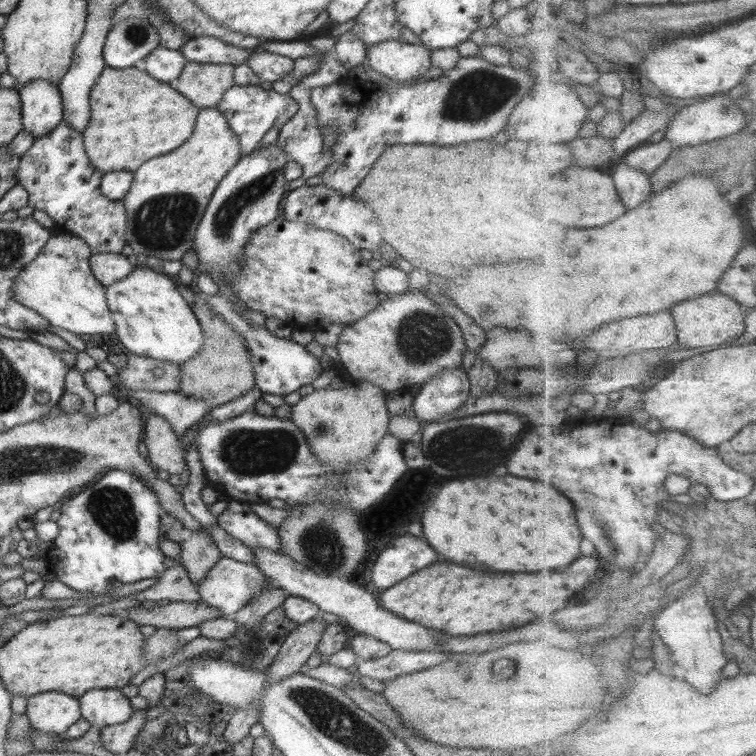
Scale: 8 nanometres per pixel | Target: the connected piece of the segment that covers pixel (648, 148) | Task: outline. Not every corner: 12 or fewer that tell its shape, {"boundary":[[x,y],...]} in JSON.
{"boundary":[[668,137],[656,138],[628,153],[625,162],[653,173],[675,149]]}

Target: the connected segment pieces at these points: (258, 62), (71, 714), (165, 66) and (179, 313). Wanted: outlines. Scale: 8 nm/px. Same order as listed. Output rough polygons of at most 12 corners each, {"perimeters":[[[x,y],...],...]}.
{"perimeters":[[[261,51],[247,61],[260,81],[273,83],[290,73],[294,62]],[[27,697],[31,727],[64,734],[82,718],[78,697]],[[159,46],[144,60],[152,78],[173,84],[186,66],[178,50]],[[175,278],[105,286],[130,353],[179,365],[204,344]]]}

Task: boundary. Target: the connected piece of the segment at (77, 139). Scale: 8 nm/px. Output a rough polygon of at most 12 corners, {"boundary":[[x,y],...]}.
{"boundary":[[62,120],[18,165],[27,205],[94,253],[120,253],[126,208],[100,193]]}

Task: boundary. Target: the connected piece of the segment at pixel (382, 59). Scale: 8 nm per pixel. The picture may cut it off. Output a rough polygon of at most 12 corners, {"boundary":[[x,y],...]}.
{"boundary":[[388,40],[367,48],[368,65],[398,82],[432,67],[423,44]]}

